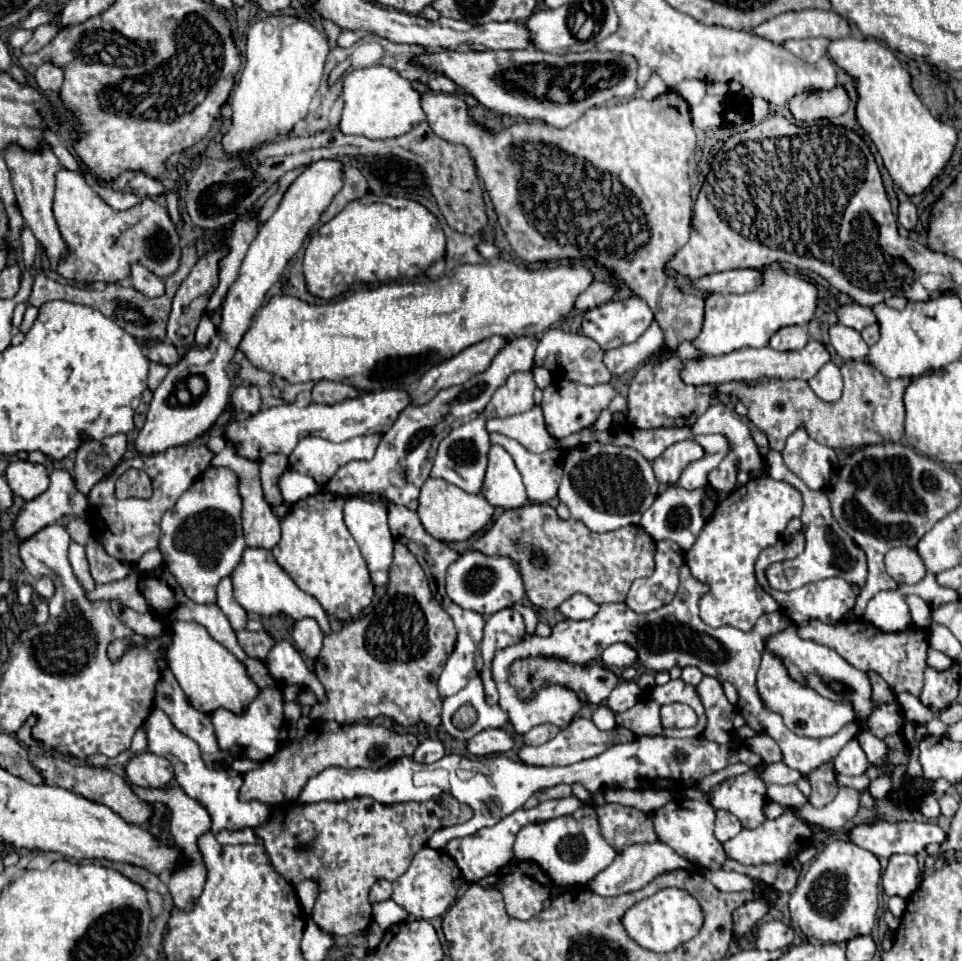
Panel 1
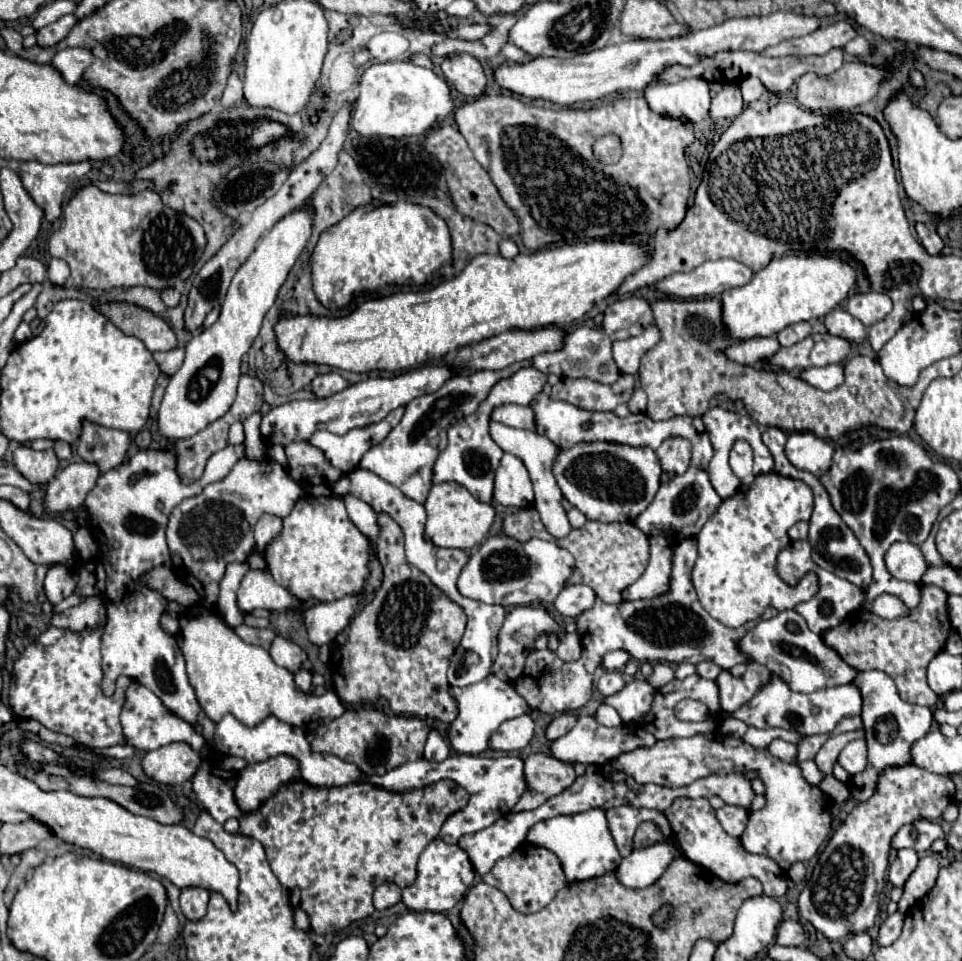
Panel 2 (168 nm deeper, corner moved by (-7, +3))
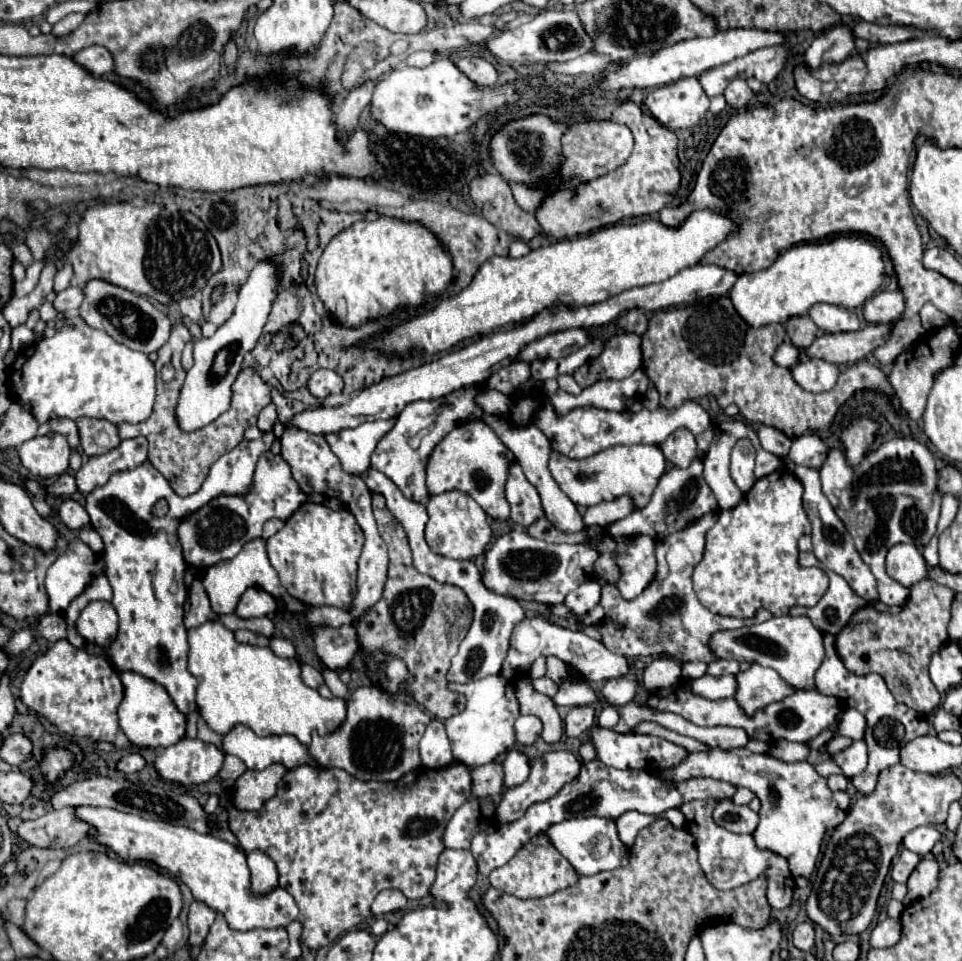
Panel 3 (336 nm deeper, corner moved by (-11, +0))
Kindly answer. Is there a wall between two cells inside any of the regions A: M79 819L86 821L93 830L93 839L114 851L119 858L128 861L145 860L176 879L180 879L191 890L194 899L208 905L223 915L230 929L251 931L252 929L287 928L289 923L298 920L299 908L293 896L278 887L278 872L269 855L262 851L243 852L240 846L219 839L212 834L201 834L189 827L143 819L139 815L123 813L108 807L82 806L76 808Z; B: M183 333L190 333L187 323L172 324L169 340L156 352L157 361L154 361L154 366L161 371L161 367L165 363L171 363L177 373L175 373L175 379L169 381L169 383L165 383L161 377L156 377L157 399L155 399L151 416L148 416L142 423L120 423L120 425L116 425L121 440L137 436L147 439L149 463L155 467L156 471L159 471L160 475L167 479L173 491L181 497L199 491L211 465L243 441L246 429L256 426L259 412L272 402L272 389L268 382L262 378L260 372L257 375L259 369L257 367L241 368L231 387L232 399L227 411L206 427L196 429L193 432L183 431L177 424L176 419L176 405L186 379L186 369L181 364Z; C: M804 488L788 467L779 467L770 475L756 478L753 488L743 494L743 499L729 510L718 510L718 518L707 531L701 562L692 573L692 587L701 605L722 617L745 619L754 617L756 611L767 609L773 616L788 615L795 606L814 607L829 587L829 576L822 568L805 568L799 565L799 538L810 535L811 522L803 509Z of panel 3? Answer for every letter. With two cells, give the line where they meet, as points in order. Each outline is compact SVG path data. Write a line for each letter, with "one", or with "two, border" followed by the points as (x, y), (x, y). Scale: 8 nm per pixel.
A: two, border (246, 853), (251, 888), (260, 893), (277, 887)
B: one
C: one

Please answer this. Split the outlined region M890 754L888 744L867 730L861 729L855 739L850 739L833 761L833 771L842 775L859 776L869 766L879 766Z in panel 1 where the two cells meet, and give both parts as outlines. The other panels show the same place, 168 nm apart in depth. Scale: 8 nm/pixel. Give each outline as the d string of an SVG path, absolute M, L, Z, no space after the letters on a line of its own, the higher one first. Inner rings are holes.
M860 728L855 738L858 740L858 743L860 743L860 747L862 747L864 754L867 755L868 762L871 765L879 766L883 763L884 759L887 758L887 755L890 754L888 744L867 730Z
M850 739L833 761L833 771L842 775L859 776L866 773L871 764L868 762L867 755L864 754L858 740Z

